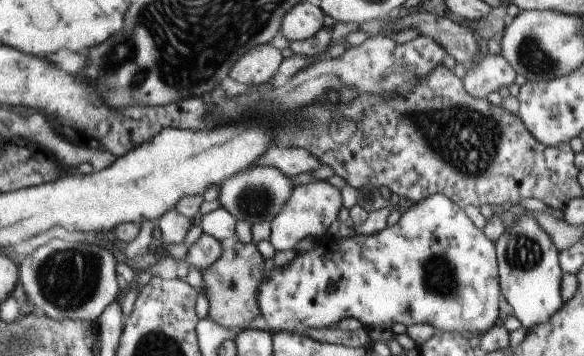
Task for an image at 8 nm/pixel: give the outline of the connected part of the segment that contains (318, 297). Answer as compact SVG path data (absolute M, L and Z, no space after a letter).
M436 193L426 197L423 201L407 208L401 214L401 219L394 226L387 226L381 232L369 234L369 236L355 235L352 238L341 238L335 240L332 237L326 239L317 238L315 246L308 252L298 254L286 263L278 262L271 272L271 280L263 282L258 291L258 304L267 321L267 325L273 330L299 330L303 332L309 328L333 328L341 320L356 319L363 327L377 327L391 330L395 324L409 327L415 324L427 324L433 326L440 332L457 332L464 335L478 334L498 325L499 320L499 298L501 298L500 281L498 277L498 261L496 247L483 229L476 228L467 214L457 204L454 204L447 196Z

